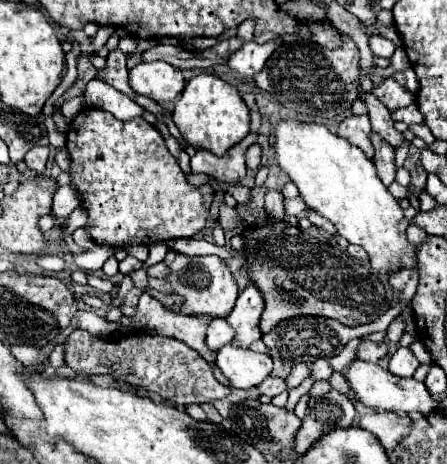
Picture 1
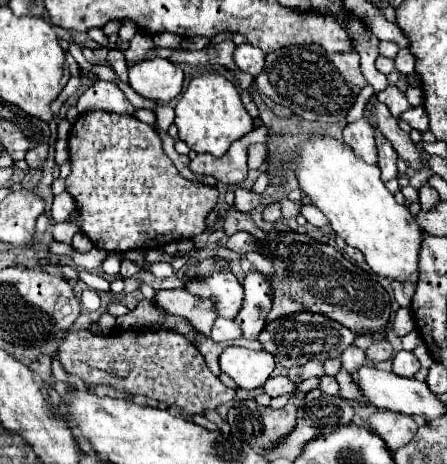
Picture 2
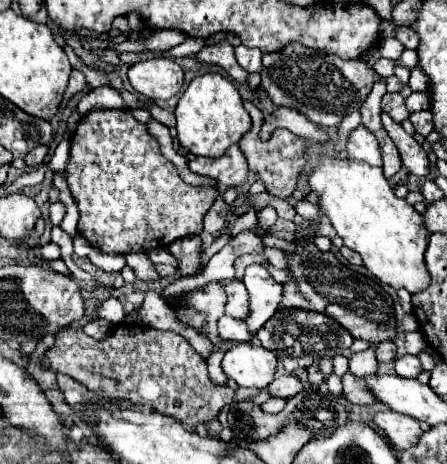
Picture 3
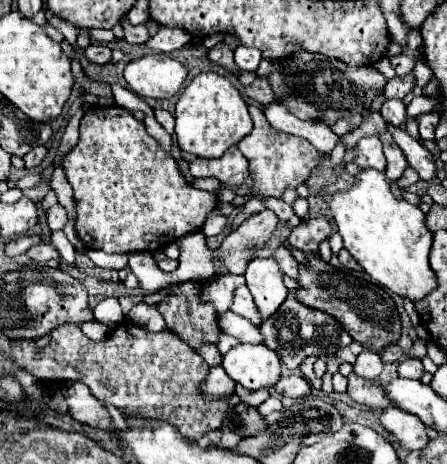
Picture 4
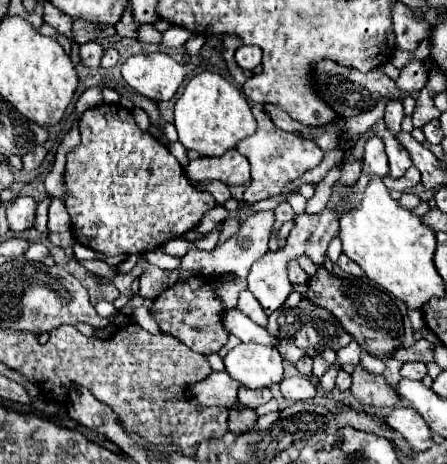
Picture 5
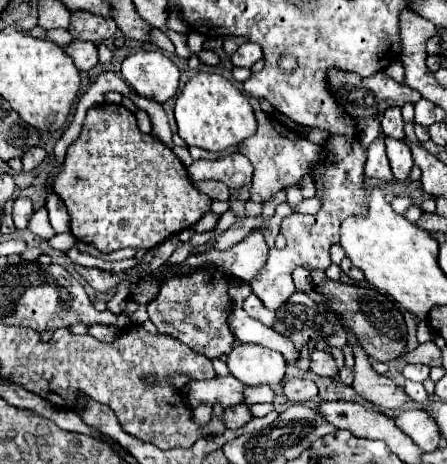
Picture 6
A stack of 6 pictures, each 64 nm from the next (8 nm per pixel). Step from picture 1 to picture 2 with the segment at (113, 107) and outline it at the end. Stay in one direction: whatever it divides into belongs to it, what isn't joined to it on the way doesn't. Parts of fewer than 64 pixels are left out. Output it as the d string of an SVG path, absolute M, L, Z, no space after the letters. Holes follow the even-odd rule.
M104 80L94 82L78 98L76 108L80 114L84 114L88 110L108 110L108 112L118 112L118 114L134 114L134 106L128 102L124 92L116 84L104 82Z

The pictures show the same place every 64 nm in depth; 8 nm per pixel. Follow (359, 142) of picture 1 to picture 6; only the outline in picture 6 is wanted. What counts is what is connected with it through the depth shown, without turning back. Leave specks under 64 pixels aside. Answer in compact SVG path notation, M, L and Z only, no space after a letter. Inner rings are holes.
M376 138L370 146L368 146L368 160L366 160L366 176L368 178L378 178L384 182L394 180L394 174L390 170L388 164L388 156L386 156L386 146L384 146L384 138Z

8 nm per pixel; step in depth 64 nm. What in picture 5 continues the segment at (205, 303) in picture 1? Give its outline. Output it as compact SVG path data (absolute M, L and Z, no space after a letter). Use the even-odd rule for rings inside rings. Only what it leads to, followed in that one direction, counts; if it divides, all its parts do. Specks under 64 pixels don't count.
M240 292L240 300L238 300L238 308L240 312L244 312L248 318L252 318L256 324L266 326L268 324L268 314L264 312L264 308L260 306L260 302L254 298L252 292Z

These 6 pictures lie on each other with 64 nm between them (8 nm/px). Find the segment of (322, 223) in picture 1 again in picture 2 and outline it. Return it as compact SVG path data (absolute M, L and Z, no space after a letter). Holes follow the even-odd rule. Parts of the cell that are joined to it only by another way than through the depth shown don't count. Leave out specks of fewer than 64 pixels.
M312 204L310 206L302 206L302 216L310 222L310 224L314 224L314 226L318 226L318 228L322 228L322 226L326 226L328 222L326 222L326 216L318 210L318 208L314 208Z

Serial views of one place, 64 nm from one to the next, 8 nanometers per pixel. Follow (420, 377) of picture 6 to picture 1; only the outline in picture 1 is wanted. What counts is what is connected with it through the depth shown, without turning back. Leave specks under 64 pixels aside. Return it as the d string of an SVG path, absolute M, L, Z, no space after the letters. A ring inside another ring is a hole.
M398 348L394 352L394 356L390 358L390 366L388 370L396 376L402 376L402 378L408 378L416 372L416 368L420 366L420 362L416 360L416 356L412 354L410 348Z

